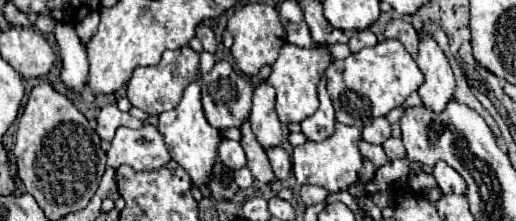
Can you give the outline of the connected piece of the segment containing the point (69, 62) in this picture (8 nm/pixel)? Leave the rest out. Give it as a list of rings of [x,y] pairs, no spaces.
[[[56,23],[54,35],[60,51],[62,51],[62,75],[66,87],[72,91],[80,91],[86,77],[88,77],[88,59],[86,47],[80,43],[74,25]]]

